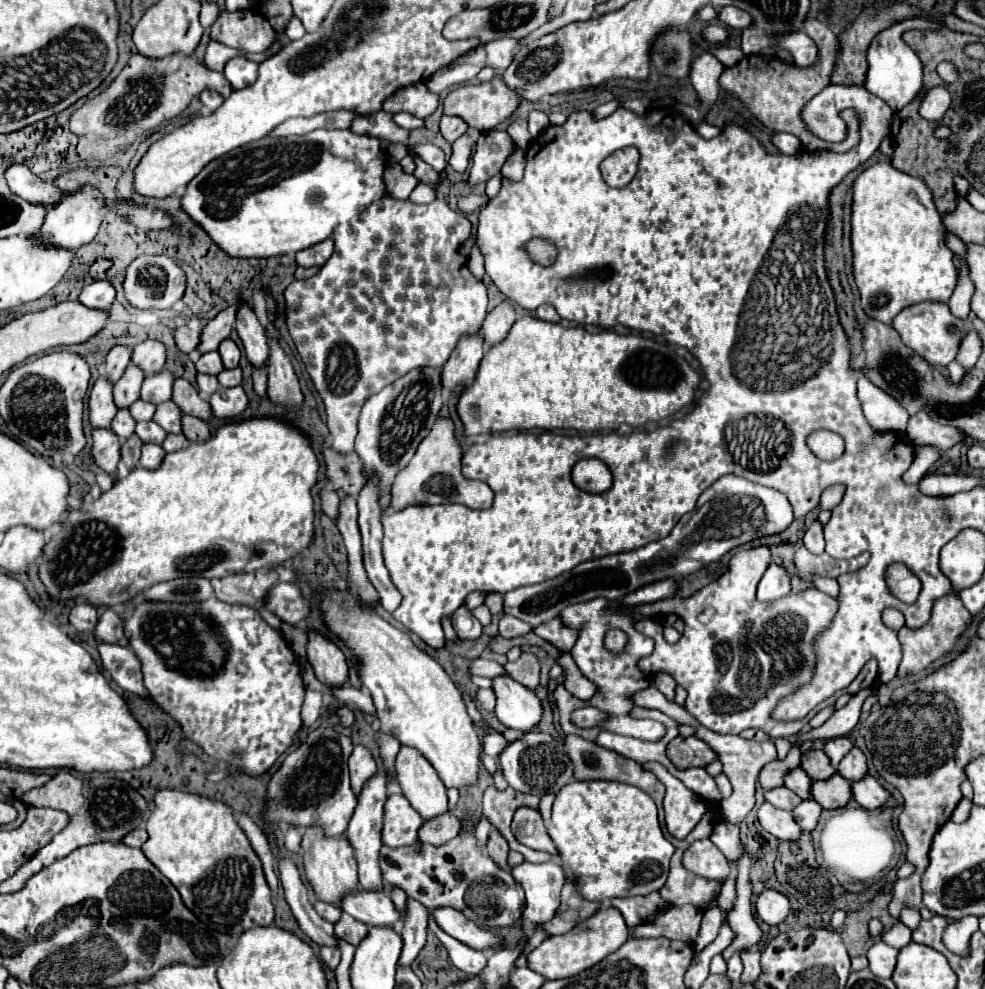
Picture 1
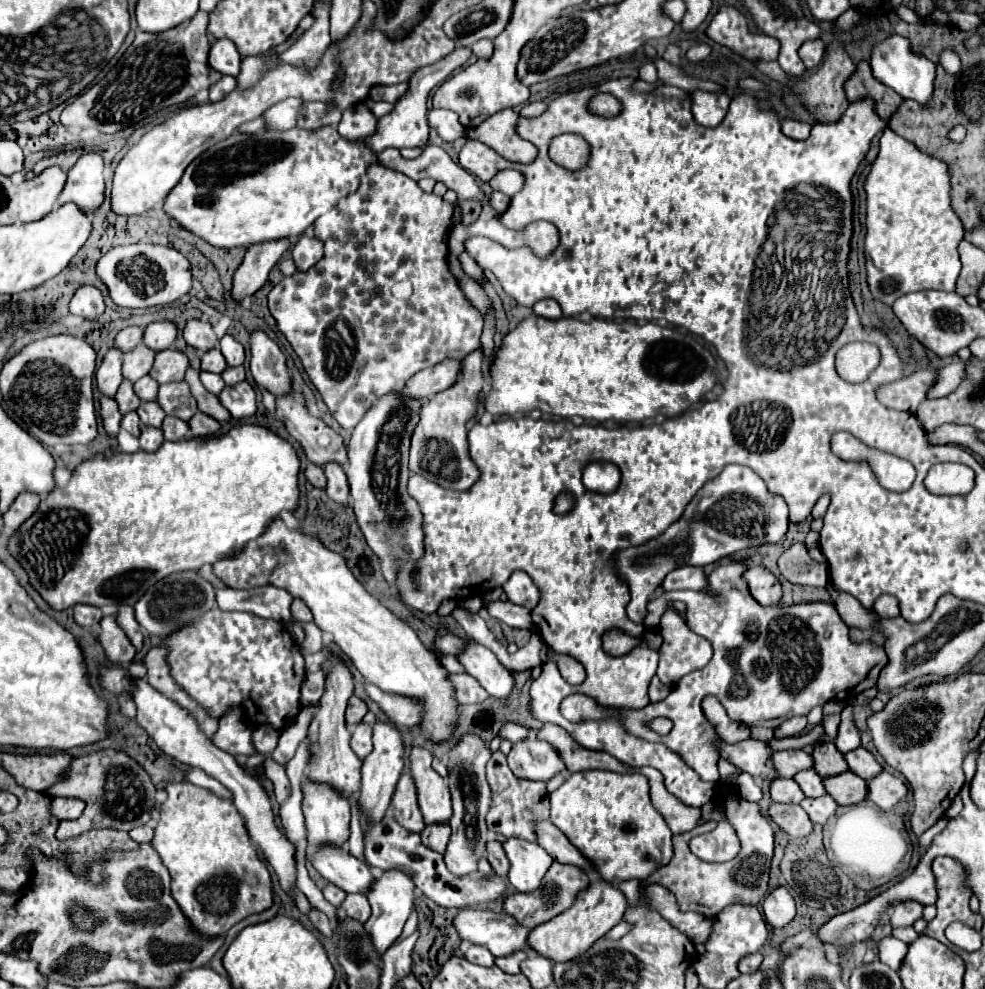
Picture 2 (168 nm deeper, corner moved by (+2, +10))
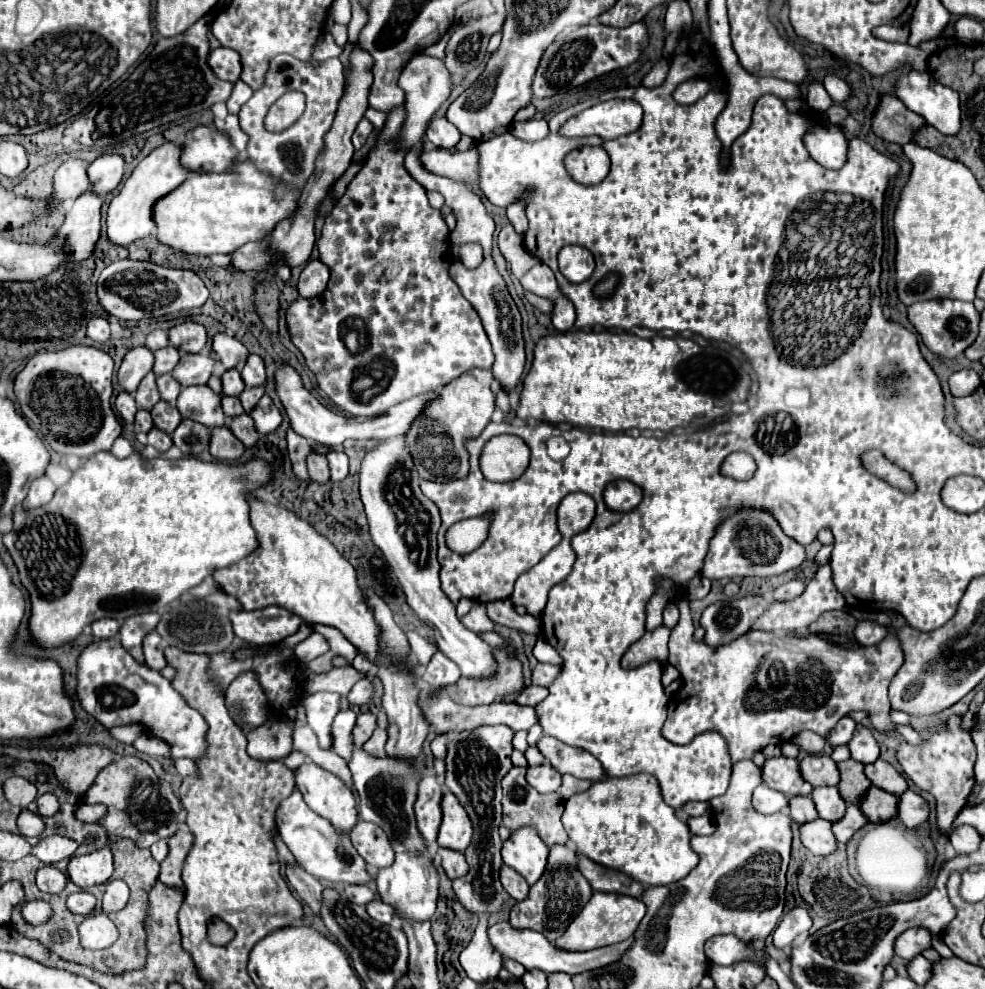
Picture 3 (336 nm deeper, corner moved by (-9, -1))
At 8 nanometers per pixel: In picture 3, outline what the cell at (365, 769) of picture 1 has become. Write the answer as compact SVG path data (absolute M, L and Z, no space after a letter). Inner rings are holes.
M375 728L373 736L365 742L363 748L365 748L369 754L381 758L381 756L385 754L385 742L387 742L387 732L385 732L383 728Z

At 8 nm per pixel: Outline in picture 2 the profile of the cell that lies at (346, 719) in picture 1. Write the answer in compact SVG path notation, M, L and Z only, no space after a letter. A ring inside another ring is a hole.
M353 695L349 701L345 712L345 720L348 725L356 725L361 721L365 714L368 712L366 703Z

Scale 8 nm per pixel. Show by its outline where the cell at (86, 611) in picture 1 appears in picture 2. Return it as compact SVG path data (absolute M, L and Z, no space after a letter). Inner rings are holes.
M74 605L74 621L82 627L92 627L102 619L102 611L92 605Z

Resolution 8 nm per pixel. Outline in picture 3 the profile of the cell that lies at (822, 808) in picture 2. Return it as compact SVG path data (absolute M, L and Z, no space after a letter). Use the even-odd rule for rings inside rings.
M849 804L845 816L843 816L839 822L833 824L833 832L835 832L835 836L837 836L839 842L847 844L847 842L853 838L853 834L855 834L859 828L863 828L867 822L869 822L869 820L867 820L867 816L861 812L861 808L859 808L857 804Z

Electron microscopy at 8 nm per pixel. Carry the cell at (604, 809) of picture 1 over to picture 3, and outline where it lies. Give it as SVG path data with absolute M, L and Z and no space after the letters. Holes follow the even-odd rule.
M649 774L601 778L585 792L565 802L563 826L577 852L589 860L625 872L645 886L663 886L681 880L699 864L691 848L687 822L679 820L661 798L659 782Z

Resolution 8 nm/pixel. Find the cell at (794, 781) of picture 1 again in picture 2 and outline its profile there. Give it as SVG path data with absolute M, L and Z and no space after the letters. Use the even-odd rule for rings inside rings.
M808 769L808 771L800 771L794 781L800 785L800 789L804 791L806 797L822 797L826 795L826 789L824 789L824 783L820 779L820 775L816 775L814 769Z

